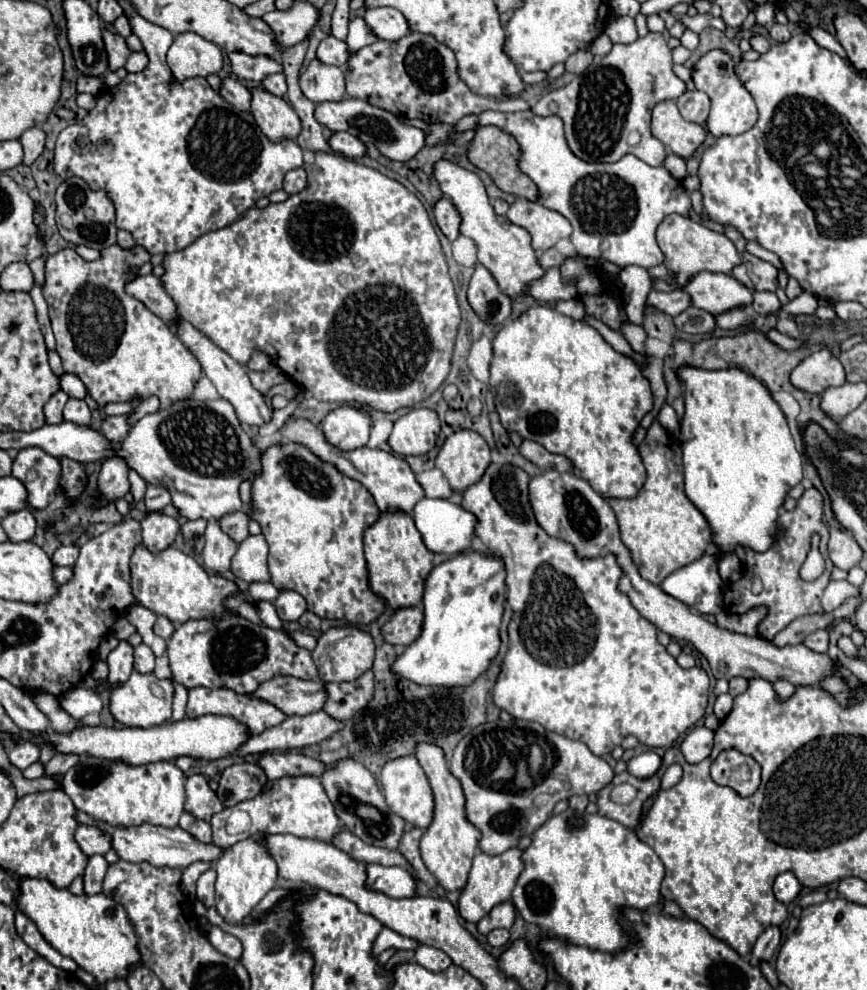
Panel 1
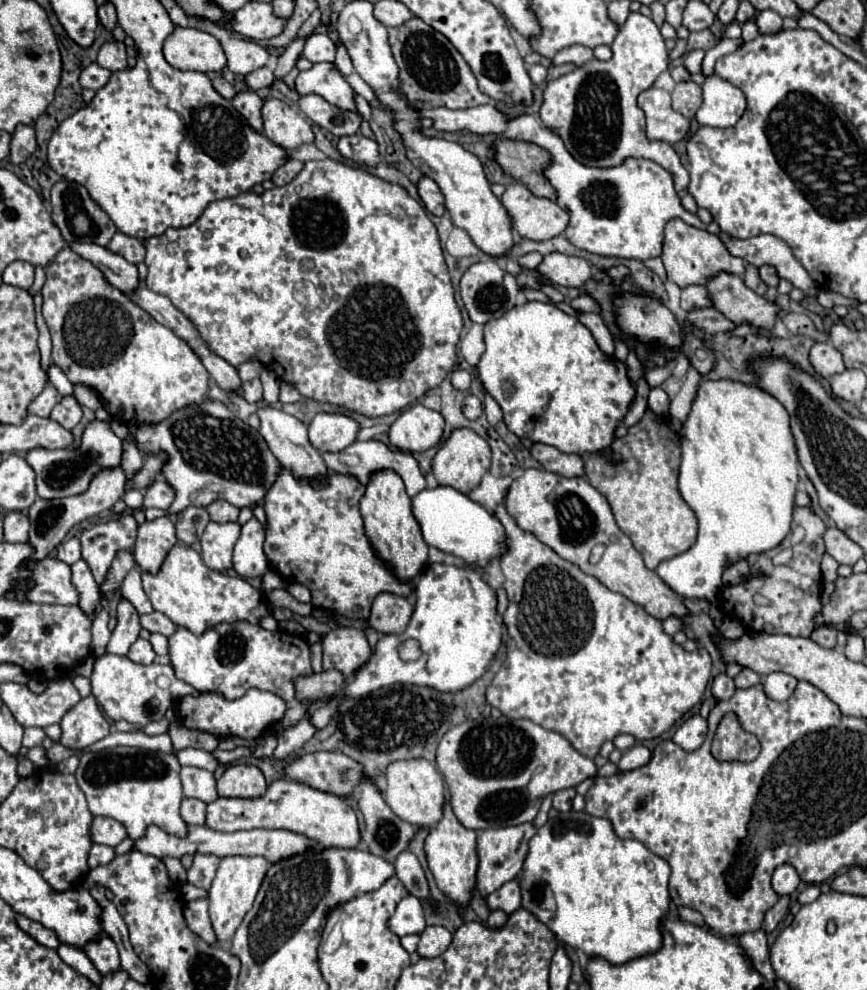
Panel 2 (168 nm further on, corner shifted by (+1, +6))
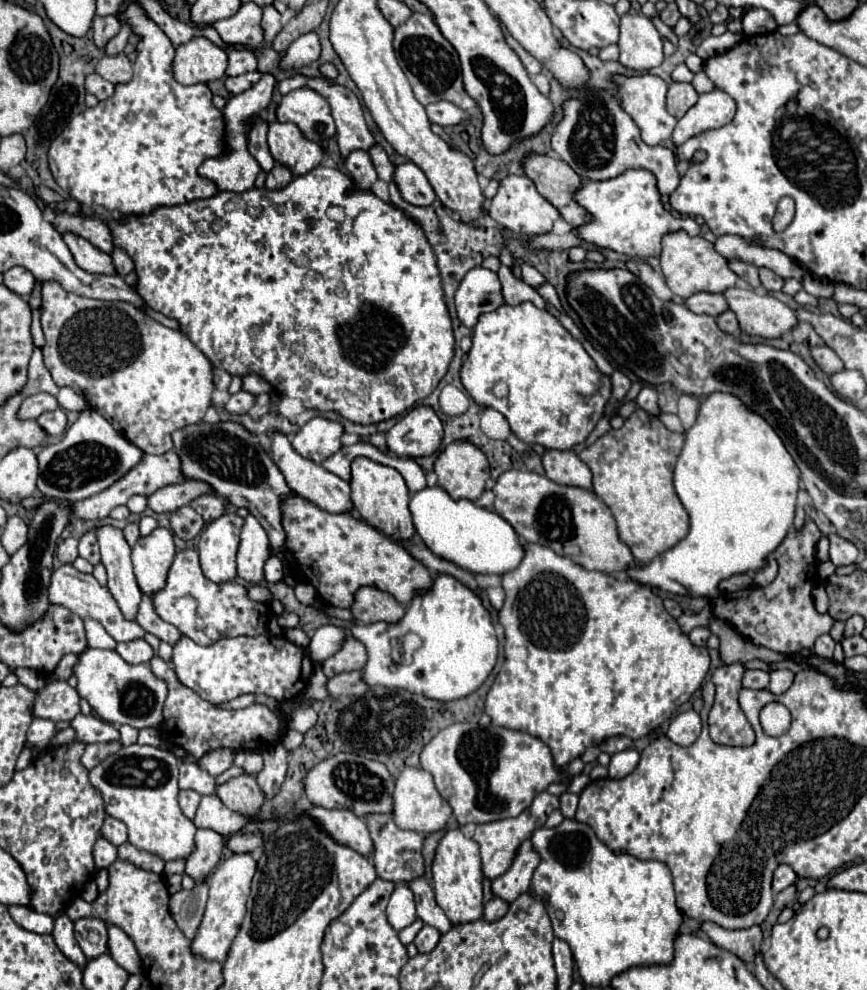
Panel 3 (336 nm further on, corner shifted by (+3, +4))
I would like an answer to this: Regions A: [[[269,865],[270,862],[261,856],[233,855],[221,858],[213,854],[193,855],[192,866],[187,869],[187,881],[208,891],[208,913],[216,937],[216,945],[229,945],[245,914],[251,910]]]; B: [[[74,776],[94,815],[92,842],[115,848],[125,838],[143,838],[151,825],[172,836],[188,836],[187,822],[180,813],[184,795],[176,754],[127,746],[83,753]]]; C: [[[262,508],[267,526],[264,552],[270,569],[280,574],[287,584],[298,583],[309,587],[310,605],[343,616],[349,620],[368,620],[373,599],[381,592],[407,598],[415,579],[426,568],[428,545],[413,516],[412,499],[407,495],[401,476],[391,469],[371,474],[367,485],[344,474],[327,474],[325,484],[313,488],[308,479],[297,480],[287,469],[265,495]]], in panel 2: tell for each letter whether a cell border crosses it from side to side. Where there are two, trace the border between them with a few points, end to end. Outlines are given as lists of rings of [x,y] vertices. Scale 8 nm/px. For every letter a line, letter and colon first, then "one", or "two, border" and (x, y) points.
A: two, border (221, 858), (214, 875), (208, 891)
B: two, border (94, 817), (97, 815), (113, 817), (124, 827), (128, 837)
C: two, border (366, 485), (359, 500), (359, 513), (366, 536), (376, 553), (400, 579), (414, 581)

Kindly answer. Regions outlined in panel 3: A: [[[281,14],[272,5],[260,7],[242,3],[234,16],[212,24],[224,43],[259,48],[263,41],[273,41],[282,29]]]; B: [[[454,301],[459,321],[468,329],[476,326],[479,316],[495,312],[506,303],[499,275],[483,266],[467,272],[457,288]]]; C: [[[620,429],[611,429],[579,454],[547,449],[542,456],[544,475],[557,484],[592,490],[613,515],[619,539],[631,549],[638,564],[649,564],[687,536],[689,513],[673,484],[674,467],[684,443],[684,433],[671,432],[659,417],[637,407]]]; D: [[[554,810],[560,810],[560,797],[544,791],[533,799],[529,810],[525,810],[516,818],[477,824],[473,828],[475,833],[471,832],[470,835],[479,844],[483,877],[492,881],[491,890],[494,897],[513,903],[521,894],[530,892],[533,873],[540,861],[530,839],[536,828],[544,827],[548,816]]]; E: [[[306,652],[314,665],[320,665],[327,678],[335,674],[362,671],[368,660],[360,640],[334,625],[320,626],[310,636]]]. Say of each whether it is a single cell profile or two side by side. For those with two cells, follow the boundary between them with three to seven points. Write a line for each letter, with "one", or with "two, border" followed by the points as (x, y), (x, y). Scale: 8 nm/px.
A: two, border (262, 7), (260, 26), (263, 31), (264, 40)
B: one
C: two, border (578, 454), (578, 457), (590, 471), (592, 489)
D: two, border (529, 839), (518, 848), (510, 866), (492, 881)
E: two, border (347, 635), (338, 649), (319, 664)

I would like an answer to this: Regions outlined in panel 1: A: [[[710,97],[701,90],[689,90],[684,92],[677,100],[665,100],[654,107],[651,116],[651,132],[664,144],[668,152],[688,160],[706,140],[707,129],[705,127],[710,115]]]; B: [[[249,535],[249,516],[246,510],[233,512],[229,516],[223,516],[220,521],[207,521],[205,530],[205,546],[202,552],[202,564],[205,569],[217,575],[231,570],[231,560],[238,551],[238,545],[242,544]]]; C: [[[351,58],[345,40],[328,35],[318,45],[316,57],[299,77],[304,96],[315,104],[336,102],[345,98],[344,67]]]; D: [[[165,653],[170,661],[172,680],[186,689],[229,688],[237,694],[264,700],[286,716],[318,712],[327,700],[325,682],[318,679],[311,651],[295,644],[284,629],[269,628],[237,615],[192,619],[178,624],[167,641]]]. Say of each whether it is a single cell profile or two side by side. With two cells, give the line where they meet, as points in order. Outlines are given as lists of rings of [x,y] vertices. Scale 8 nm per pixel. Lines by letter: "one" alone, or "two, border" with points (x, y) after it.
A: two, border (675, 100), (679, 113), (685, 119), (699, 123), (704, 127)
B: two, border (219, 521), (219, 527), (235, 543), (239, 544)
C: two, border (316, 57), (325, 63), (343, 68)
D: two, border (317, 679), (301, 679), (294, 675), (278, 674), (263, 681), (249, 694)

